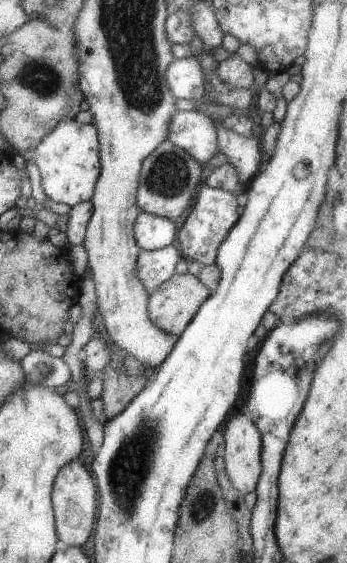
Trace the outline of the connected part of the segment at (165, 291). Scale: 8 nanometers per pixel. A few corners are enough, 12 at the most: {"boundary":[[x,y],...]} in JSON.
{"boundary":[[175,273],[148,300],[149,320],[177,338],[212,292]]}

